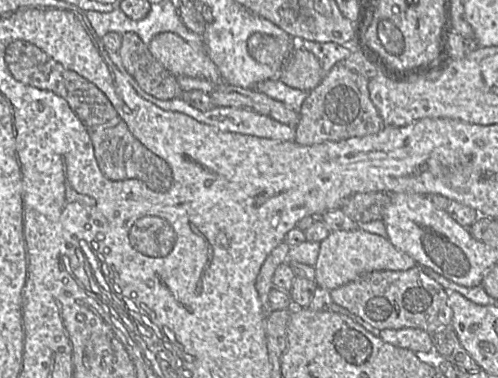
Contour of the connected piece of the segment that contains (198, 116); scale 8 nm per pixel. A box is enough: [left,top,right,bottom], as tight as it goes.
[106,50,296,141]

